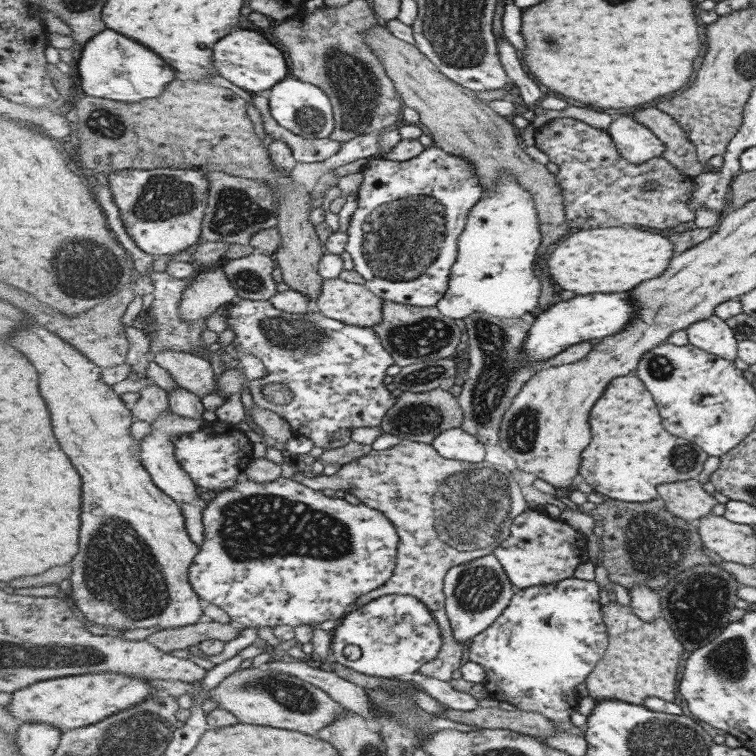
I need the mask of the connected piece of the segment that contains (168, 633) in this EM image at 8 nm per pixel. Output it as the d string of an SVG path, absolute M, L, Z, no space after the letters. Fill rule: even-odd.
M209 621L187 627L159 630L151 633L145 640L169 653L173 650L183 650L183 648L195 648L200 642L207 639L219 639L228 643L237 638L241 629L243 626L239 624L220 624Z

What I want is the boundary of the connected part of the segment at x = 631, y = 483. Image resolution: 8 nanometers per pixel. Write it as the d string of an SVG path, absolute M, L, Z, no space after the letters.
M629 374L611 380L607 394L591 410L591 438L593 442L585 448L583 464L579 475L596 492L609 499L625 502L651 502L660 498L657 486L672 482L688 481L699 478L710 456L699 445L687 439L669 434L663 426L663 418L653 400L653 393L637 374Z

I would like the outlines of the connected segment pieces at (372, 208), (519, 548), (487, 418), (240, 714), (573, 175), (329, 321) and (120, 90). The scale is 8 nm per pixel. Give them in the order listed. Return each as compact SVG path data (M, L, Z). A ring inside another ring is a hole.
M434 143L433 146L425 148L425 152L421 156L413 158L413 160L401 162L395 159L385 159L381 156L373 158L373 160L367 160L361 172L364 174L364 179L358 192L358 208L351 216L347 230L349 242L347 248L345 248L354 263L353 269L364 278L364 285L385 301L393 301L402 305L436 307L449 290L451 268L453 268L459 256L459 238L467 228L467 218L469 218L472 209L482 200L484 190L483 186L479 184L479 176L477 176L475 166L467 158L453 156L453 154L449 154Z
M530 509L520 514L511 528L511 536L494 554L504 566L511 583L520 590L550 586L574 578L579 564L588 562L587 534L561 521L550 518L542 510Z
M473 313L463 319L468 334L467 379L459 396L464 410L463 430L475 435L487 445L499 444L503 416L514 404L523 386L538 372L551 367L549 360L541 363L523 361L524 345L528 342L531 326L536 316L533 313L515 318L501 318L485 313Z
M243 665L237 668L221 685L208 691L206 700L217 702L219 708L231 712L241 723L299 730L313 736L347 713L347 709L325 690L265 666L250 668Z
M561 117L548 121L536 130L536 146L550 156L550 161L558 166L557 182L563 187L566 196L567 222L572 227L585 229L609 228L613 226L633 226L654 230L655 232L672 232L680 230L683 222L695 220L696 212L691 211L688 202L695 189L694 178L683 174L664 156L651 158L643 164L631 164L623 158L614 139L608 130L597 130L581 120ZM659 182L657 190L644 186L647 183Z
M238 297L233 301L233 304L227 308L227 314L225 315L227 318L227 329L233 331L235 334L233 340L233 346L235 346L236 351L243 353L251 353L259 358L261 361L265 363L265 366L269 372L266 378L255 378L255 380L249 380L247 383L247 388L252 397L252 401L255 401L257 406L261 406L261 408L265 408L265 410L273 410L273 412L277 412L280 414L291 424L293 431L295 434L301 434L301 436L305 436L312 440L314 445L319 446L324 450L333 450L333 448L341 448L341 446L351 446L353 445L353 430L355 428L367 428L367 427L380 427L381 422L383 422L383 418L385 418L385 414L397 404L397 400L399 400L398 396L393 396L392 388L388 385L385 385L385 378L387 378L387 370L395 364L395 357L391 355L389 351L386 350L386 347L382 344L382 338L379 338L376 330L373 327L367 326L351 326L349 323L344 323L332 318L325 316L323 313L319 311L311 311L309 313L289 313L287 311L283 311L281 309L277 309L275 305L270 300L247 300L245 298ZM267 382L273 383L283 383L289 386L289 389L293 391L293 400L289 402L289 404L275 404L275 402L271 402L271 400L267 400L267 396L263 394L263 385Z
M105 30L84 45L79 71L80 86L86 95L131 103L162 96L167 91L165 84L169 85L177 78L173 66L157 52L115 30Z

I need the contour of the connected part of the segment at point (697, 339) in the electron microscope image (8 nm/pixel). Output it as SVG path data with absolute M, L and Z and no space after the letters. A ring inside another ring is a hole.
M713 315L687 329L690 344L721 358L735 360L737 340L727 320Z

